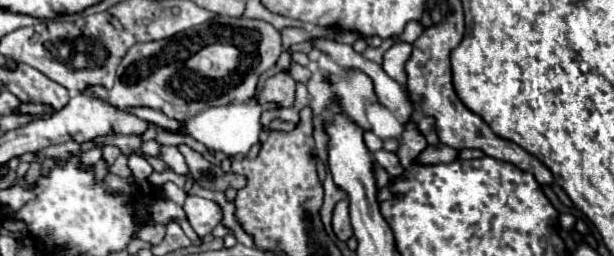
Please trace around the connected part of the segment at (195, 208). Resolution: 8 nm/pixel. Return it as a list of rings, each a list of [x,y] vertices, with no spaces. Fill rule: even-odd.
[[[189,195],[185,205],[183,205],[183,209],[187,213],[187,219],[189,219],[191,227],[197,231],[199,237],[211,235],[215,225],[219,225],[223,221],[221,205],[217,201],[205,199],[205,197]]]

